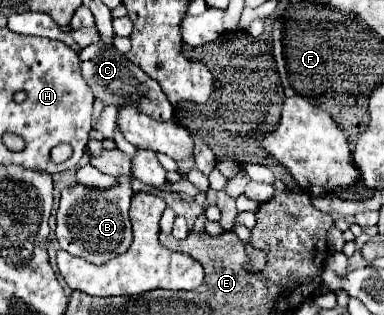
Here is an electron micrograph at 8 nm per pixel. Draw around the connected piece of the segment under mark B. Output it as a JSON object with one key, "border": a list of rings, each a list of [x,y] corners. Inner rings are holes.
{"border":[[[119,178],[119,184],[109,190],[83,188],[81,184],[69,186],[61,192],[61,204],[57,210],[57,240],[59,246],[71,256],[81,256],[91,264],[105,264],[131,246],[133,230],[129,222],[131,202],[129,178]]]}

